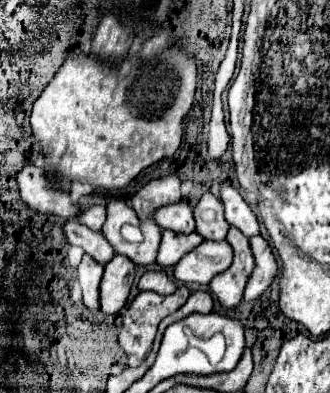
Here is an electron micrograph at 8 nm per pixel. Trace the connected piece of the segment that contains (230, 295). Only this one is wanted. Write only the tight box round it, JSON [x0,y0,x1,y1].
[210,227,256,309]

